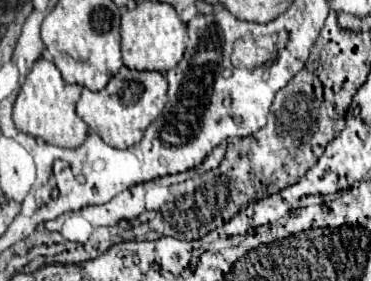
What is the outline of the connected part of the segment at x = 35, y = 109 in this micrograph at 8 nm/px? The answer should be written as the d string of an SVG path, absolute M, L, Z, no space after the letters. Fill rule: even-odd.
M37 59L31 67L31 71L25 77L25 83L17 95L17 101L13 105L13 121L19 131L29 133L33 137L41 137L45 143L57 145L57 147L79 147L89 127L87 123L75 113L75 105L81 97L81 85L65 83L59 69L49 59Z

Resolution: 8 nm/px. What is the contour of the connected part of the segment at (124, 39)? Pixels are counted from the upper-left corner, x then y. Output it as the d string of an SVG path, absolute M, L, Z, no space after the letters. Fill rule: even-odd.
M139 1L121 15L121 53L129 69L167 73L181 59L187 45L187 25L179 19L173 5L161 1Z

